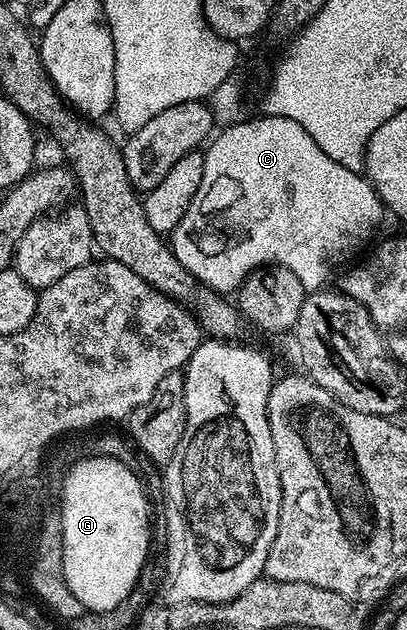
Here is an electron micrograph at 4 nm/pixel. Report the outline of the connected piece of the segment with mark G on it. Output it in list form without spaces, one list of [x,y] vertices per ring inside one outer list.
[[[93,456],[71,471],[67,482],[67,537],[63,540],[63,576],[77,601],[91,613],[117,609],[136,590],[151,547],[151,519],[147,516],[145,483],[130,466],[109,456]]]

